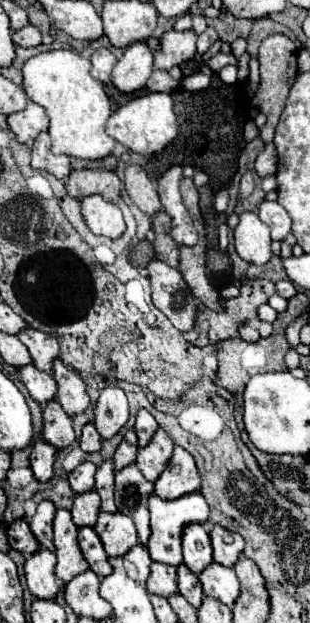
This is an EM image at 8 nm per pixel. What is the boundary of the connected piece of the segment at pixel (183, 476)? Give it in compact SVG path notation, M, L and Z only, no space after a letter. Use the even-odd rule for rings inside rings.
M174 447L174 455L168 467L160 475L160 479L154 483L156 487L154 493L160 499L178 499L182 495L198 491L200 483L202 479L200 479L194 457L186 449Z

